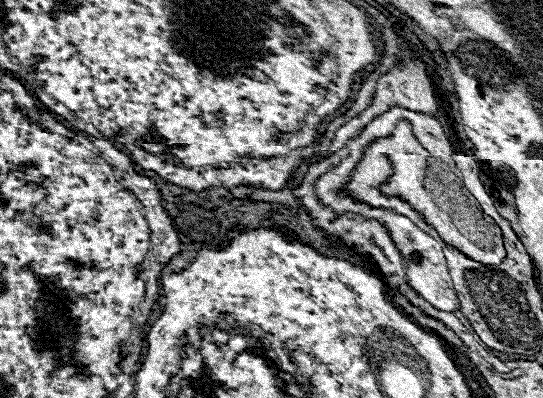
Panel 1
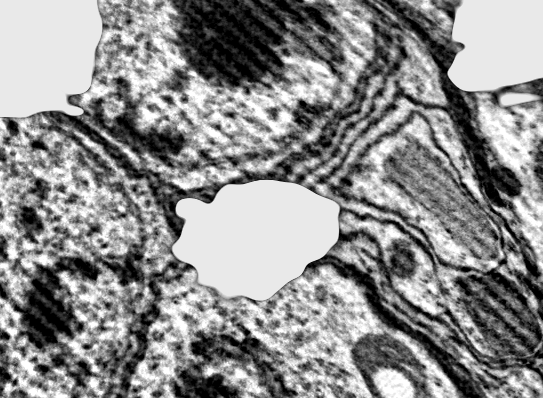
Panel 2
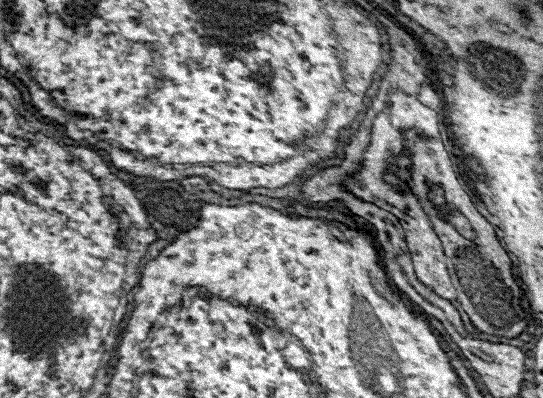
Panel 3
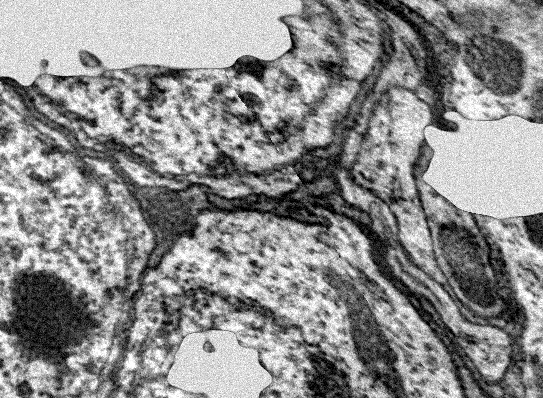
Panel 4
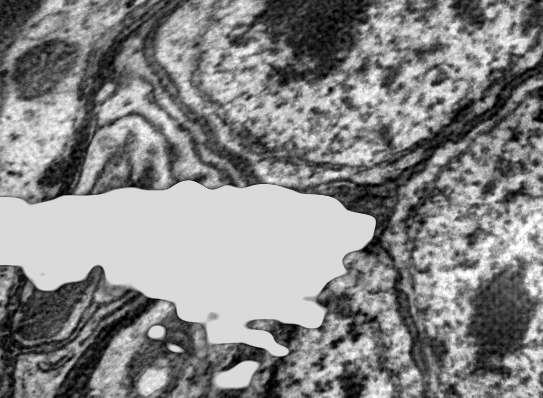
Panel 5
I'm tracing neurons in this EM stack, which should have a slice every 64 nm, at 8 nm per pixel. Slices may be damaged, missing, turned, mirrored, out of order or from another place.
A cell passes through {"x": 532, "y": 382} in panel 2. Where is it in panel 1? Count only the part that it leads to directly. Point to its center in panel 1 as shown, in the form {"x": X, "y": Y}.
{"x": 528, "y": 397}

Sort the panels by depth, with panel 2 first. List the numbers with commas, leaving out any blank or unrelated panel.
2, 1, 5, 3, 4

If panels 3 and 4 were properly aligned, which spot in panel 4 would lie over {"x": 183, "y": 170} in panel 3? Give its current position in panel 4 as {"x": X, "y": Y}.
{"x": 191, "y": 182}

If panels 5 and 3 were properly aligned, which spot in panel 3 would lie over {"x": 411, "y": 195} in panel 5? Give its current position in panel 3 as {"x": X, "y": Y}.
{"x": 126, "y": 193}

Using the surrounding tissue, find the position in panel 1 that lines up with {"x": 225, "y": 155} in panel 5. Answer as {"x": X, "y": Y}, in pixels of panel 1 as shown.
{"x": 328, "y": 156}

